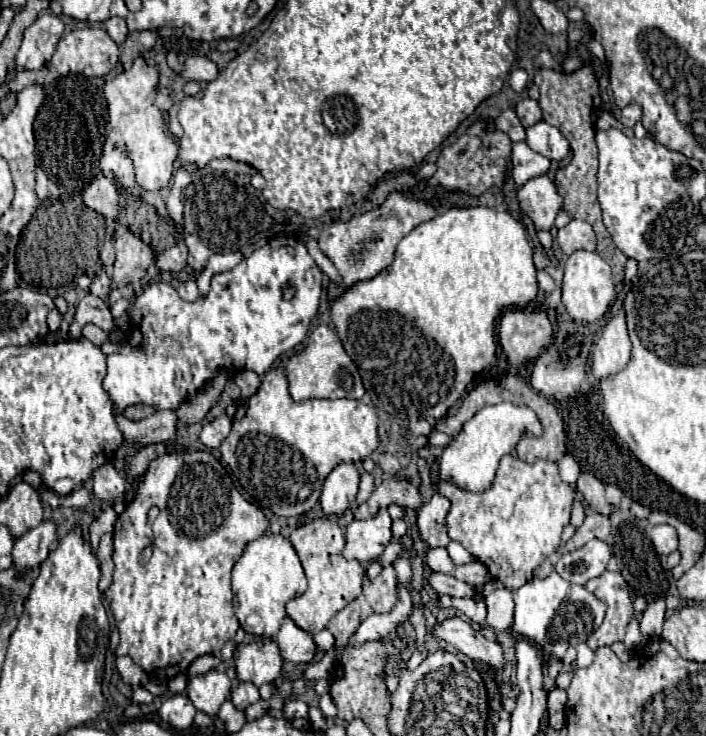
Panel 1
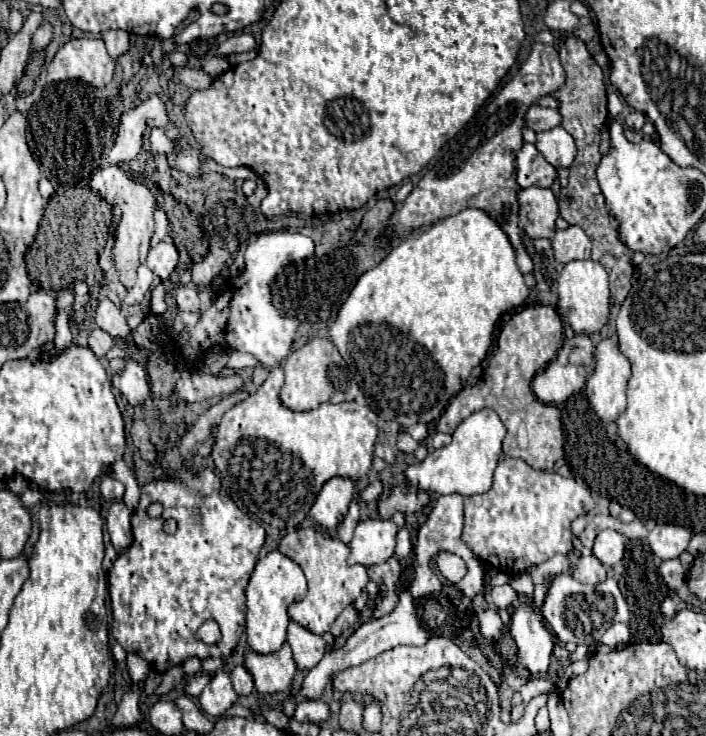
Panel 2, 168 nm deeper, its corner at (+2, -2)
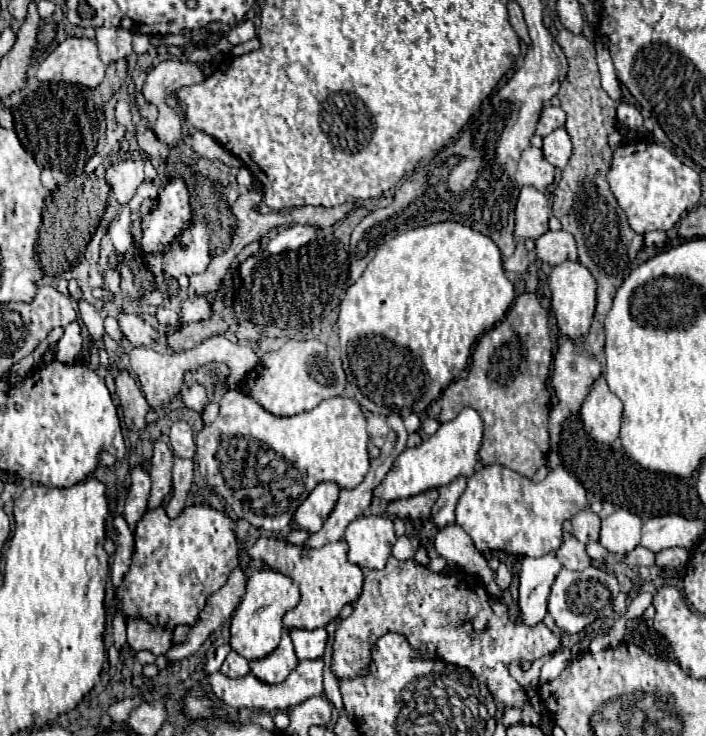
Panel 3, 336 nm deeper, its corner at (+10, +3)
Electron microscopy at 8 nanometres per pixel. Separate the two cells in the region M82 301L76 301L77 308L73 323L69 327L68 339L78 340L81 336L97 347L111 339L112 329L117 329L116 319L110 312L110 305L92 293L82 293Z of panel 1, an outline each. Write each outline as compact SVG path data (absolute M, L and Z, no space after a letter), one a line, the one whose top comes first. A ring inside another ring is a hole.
M82 293L82 301L76 301L77 308L73 323L69 327L68 339L78 340L81 338L82 328L86 324L94 324L112 335L113 330L117 329L116 319L113 318L110 312L110 305L104 299L96 297L92 293Z
M86 324L86 326L82 328L81 336L89 339L89 341L97 347L105 345L105 343L111 339L111 335L109 335L108 332L104 332L103 329L94 324Z

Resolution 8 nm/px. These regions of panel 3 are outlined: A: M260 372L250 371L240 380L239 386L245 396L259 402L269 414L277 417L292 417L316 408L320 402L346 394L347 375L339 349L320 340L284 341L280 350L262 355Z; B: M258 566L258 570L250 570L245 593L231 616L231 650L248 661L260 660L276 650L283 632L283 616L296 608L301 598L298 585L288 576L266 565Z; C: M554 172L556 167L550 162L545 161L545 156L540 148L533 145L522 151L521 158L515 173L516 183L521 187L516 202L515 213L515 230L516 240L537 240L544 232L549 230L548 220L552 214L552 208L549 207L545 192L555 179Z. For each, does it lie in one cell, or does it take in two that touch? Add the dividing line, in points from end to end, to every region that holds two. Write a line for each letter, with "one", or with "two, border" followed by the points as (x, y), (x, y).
A: one
B: one
C: two, border (521, 187), (530, 185), (544, 193)

